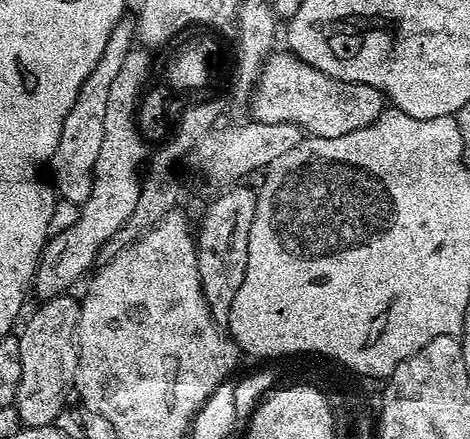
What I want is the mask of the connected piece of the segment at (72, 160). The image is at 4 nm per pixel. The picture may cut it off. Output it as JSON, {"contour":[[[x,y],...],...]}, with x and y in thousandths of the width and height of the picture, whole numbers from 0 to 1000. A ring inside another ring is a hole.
{"contour":[[[279,41],[253,43],[226,93],[226,112],[217,112],[217,130],[200,157],[191,157],[191,175],[174,185],[166,216],[140,271],[132,276],[132,303],[123,312],[123,330],[115,339],[111,360],[102,364],[100,387],[111,387],[106,415],[126,451],[155,467],[183,458],[196,428],[200,403],[200,367],[209,362],[209,337],[217,330],[217,282],[226,267],[226,219],[251,157],[260,157],[260,139],[268,139],[268,121],[285,112],[291,87],[289,52]]]}

